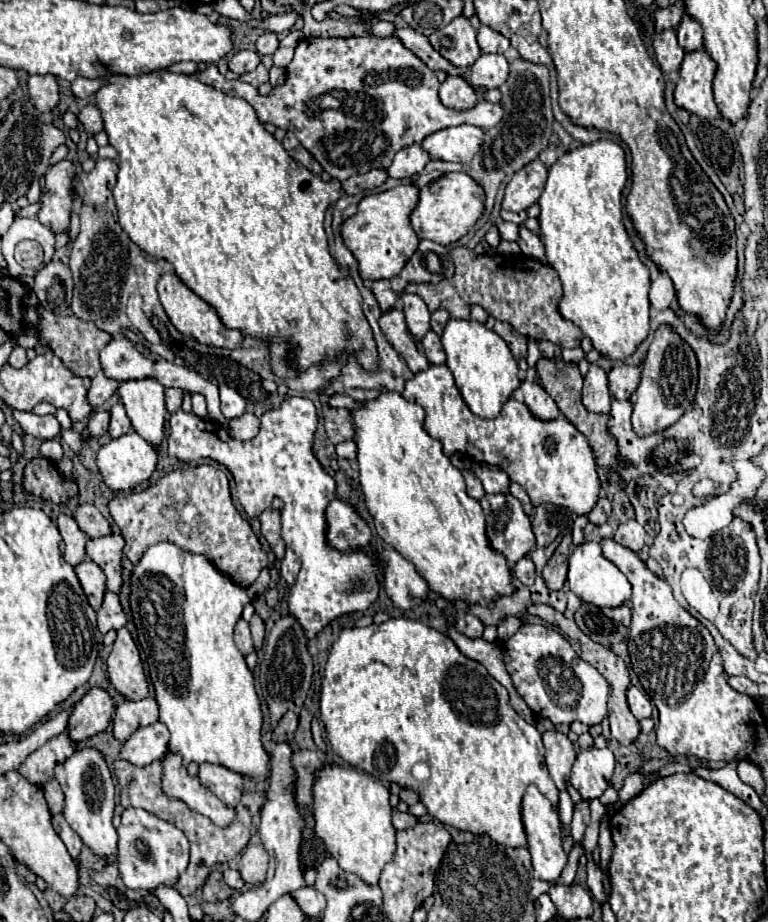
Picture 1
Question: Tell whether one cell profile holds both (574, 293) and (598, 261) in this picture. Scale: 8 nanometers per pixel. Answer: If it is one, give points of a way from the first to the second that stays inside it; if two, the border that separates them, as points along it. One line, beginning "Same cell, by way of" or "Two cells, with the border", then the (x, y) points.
Same cell, by way of (586, 275)

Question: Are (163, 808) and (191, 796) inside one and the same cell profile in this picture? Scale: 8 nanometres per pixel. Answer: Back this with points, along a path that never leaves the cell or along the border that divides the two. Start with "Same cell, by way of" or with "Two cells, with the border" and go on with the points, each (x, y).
Two cells, with the border (161, 780), (161, 791), (164, 791), (164, 794), (169, 796), (169, 799), (180, 800), (181, 803), (185, 804), (185, 807), (209, 818)

